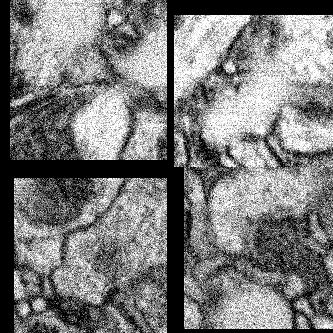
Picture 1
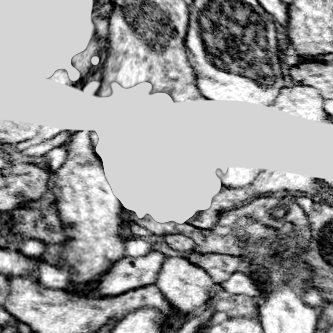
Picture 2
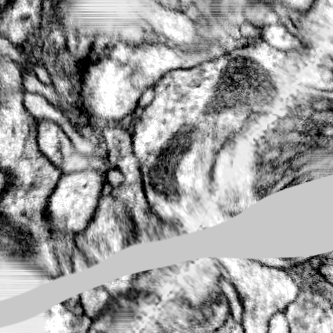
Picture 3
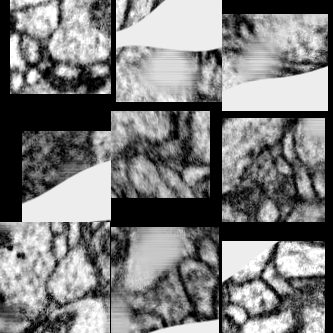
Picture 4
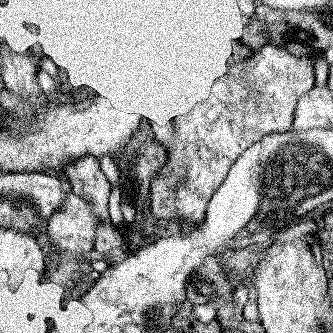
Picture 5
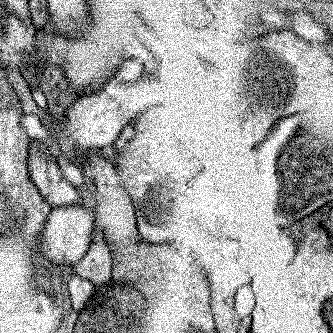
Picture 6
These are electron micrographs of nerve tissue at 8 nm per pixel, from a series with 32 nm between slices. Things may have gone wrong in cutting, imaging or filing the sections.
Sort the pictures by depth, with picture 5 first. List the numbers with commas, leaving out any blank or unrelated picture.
5, 1, 4, 2, 6, 3

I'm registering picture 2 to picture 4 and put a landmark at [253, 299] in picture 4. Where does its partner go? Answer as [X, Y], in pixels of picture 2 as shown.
[140, 268]

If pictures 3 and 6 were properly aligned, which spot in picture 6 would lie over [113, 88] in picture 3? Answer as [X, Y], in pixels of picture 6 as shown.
[99, 118]

